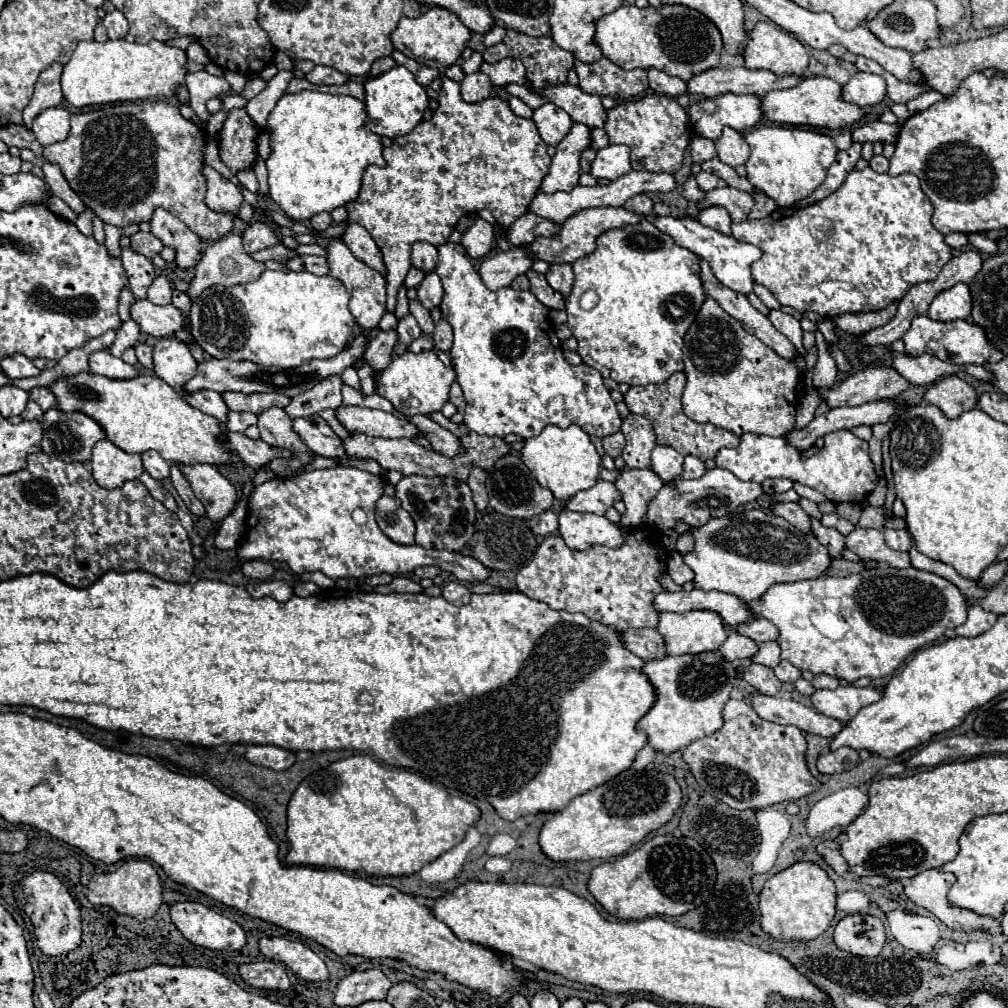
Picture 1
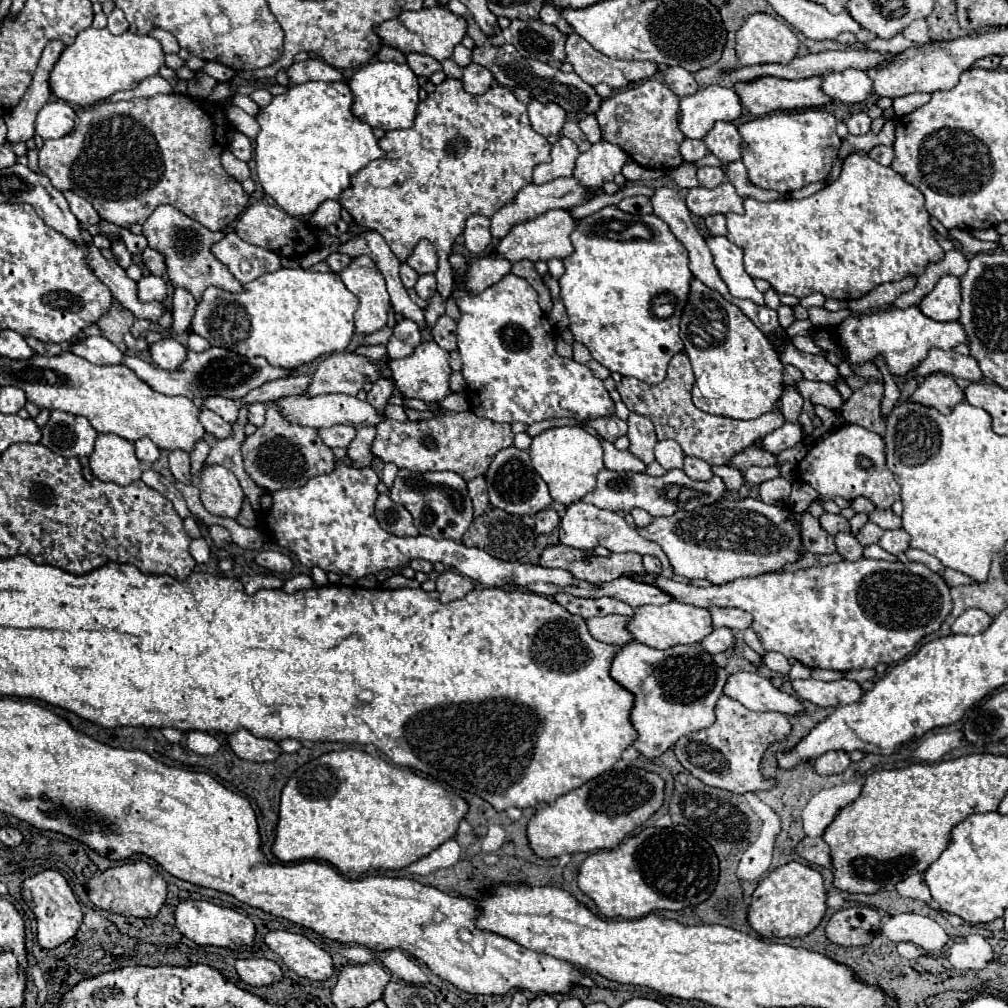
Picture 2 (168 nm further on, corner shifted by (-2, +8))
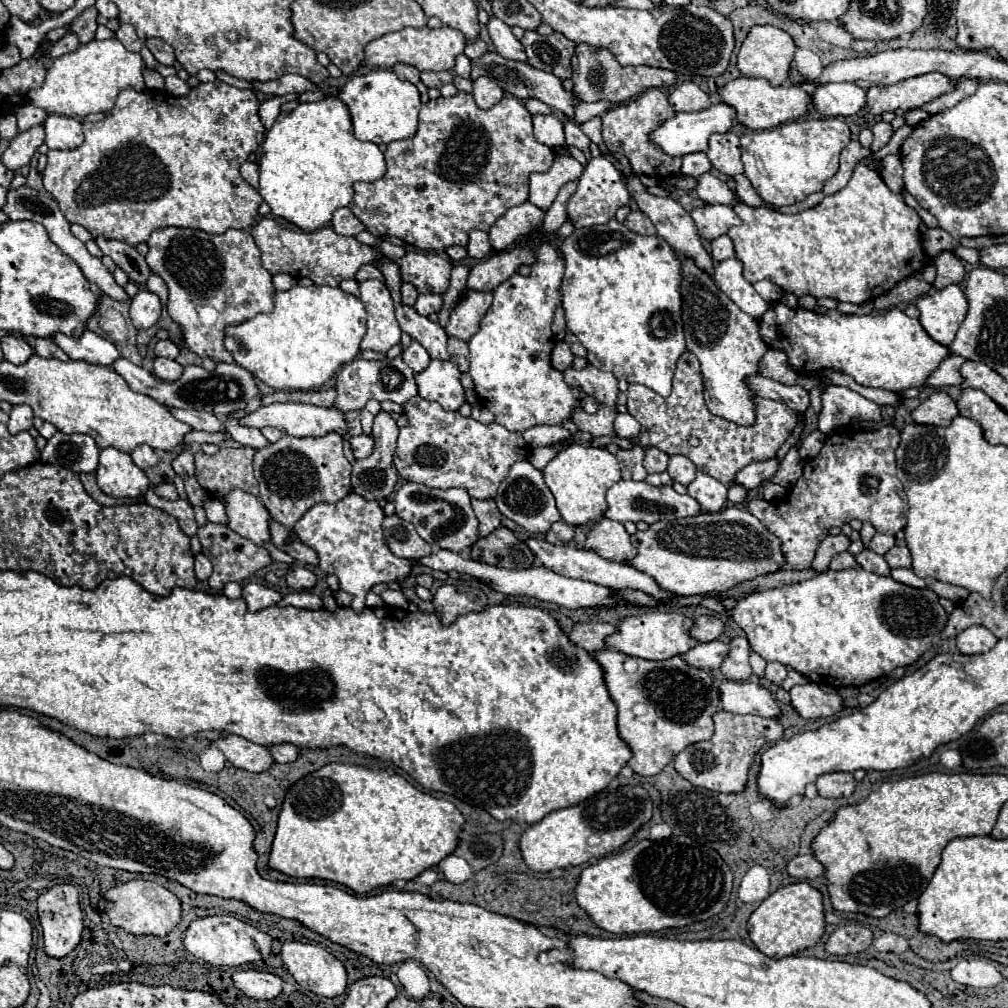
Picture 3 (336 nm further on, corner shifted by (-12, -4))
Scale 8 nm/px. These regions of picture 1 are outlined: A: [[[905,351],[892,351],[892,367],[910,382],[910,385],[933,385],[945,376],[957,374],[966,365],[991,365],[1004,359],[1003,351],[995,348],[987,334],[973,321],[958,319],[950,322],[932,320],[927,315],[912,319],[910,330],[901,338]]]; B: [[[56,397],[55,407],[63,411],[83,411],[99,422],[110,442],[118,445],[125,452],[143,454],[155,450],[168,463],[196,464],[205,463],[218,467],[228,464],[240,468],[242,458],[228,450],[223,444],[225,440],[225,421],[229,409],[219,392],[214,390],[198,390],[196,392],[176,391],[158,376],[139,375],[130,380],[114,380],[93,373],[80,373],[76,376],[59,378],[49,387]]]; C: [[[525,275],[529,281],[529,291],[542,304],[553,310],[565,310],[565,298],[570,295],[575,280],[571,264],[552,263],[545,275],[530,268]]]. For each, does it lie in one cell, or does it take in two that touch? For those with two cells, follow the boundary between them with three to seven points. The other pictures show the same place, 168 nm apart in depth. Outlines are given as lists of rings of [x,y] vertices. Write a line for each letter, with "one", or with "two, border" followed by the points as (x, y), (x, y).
A: two, border (904, 351), (912, 355), (927, 351), (944, 361), (955, 363), (960, 367)
B: two, border (180, 392), (180, 395), (190, 405), (211, 415), (224, 427)
C: two, border (545, 275), (545, 280), (564, 299)

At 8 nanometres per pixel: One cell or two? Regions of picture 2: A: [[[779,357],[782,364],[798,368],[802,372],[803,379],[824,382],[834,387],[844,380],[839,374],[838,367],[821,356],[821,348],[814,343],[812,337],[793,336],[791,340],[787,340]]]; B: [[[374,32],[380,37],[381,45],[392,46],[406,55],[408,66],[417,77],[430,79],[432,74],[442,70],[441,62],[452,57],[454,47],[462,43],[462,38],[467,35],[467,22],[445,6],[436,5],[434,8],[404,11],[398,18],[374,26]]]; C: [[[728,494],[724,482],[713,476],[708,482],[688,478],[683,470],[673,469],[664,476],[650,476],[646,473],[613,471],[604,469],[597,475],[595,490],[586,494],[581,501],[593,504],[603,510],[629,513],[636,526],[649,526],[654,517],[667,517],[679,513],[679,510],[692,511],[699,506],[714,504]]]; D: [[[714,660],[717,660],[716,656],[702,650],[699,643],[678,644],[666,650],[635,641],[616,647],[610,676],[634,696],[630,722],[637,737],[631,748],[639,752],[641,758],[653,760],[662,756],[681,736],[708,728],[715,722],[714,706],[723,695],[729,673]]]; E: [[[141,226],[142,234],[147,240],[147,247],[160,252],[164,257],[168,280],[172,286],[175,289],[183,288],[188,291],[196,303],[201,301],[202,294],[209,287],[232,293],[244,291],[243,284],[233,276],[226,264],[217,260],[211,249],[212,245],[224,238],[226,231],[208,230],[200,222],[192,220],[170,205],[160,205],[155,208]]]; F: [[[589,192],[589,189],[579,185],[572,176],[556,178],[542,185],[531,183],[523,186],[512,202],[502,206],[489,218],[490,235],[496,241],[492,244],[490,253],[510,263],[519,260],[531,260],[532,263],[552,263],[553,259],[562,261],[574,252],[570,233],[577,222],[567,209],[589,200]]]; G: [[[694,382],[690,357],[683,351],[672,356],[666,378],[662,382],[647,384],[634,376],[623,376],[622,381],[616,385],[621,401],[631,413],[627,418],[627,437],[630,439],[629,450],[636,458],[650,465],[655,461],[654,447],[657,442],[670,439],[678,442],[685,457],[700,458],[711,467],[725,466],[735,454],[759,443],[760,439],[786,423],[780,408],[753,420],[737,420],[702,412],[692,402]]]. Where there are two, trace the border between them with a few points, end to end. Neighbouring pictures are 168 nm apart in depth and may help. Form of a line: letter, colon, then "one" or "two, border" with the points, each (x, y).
A: two, border (791, 340), (800, 350), (820, 355)
B: two, border (405, 54), (412, 51), (425, 53), (440, 62)
C: two, border (628, 512), (633, 507), (640, 507), (653, 517)
D: one
E: one
F: two, border (566, 210), (562, 208), (548, 209), (532, 219), (516, 223), (502, 237), (495, 240)
G: two, border (631, 413), (645, 415), (651, 421), (655, 435), (659, 440)

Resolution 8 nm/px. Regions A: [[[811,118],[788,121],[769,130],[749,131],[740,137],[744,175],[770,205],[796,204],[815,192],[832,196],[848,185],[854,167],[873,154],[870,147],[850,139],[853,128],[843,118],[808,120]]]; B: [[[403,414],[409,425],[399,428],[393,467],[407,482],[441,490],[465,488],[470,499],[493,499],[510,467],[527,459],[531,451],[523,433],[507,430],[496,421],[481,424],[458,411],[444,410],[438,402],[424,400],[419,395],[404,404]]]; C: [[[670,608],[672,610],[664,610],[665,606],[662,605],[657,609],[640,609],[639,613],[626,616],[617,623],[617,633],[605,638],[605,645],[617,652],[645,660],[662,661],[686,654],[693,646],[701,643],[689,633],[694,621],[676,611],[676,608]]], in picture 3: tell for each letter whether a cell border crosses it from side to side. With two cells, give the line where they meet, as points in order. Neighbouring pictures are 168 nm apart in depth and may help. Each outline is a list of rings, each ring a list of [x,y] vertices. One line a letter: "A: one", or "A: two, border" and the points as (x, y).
A: two, border (851, 140), (841, 150), (838, 168), (835, 174), (823, 184), (822, 191)
B: one
C: one

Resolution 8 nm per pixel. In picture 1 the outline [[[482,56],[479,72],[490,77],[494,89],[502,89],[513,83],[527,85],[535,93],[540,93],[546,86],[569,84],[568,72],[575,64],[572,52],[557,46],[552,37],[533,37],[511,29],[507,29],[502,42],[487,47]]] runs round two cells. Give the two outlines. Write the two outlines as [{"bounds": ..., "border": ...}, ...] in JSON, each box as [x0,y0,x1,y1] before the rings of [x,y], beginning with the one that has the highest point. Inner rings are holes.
[{"bounds":[482,29,575,93],"border":[[[507,29],[502,42],[487,47],[482,53],[483,62],[494,64],[504,58],[518,58],[525,67],[525,82],[535,93],[540,93],[546,86],[558,86],[568,83],[568,72],[574,68],[575,58],[572,52],[556,45],[552,37],[533,37],[516,30]]]},{"bounds":[479,58,527,89],"border":[[[504,58],[494,64],[483,62],[479,72],[490,77],[494,89],[502,89],[512,83],[527,85],[524,64],[518,58]]]}]

